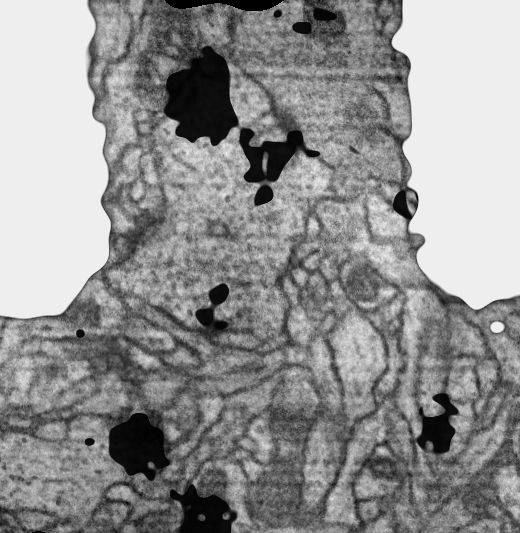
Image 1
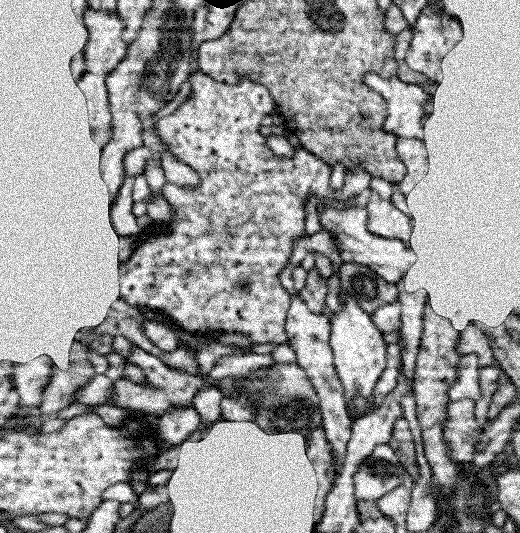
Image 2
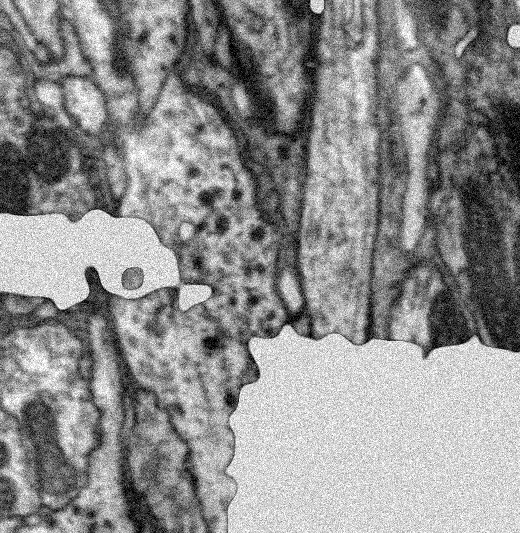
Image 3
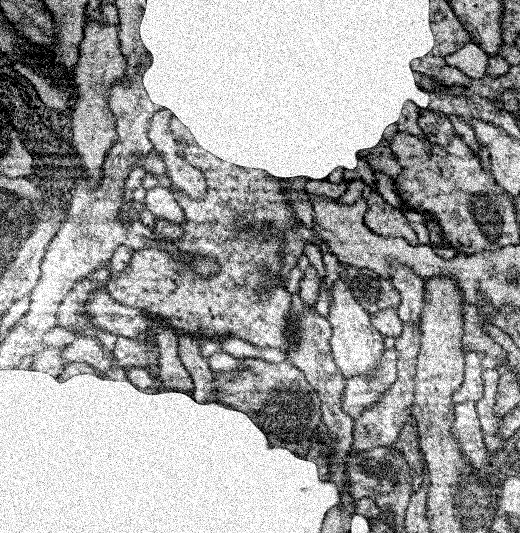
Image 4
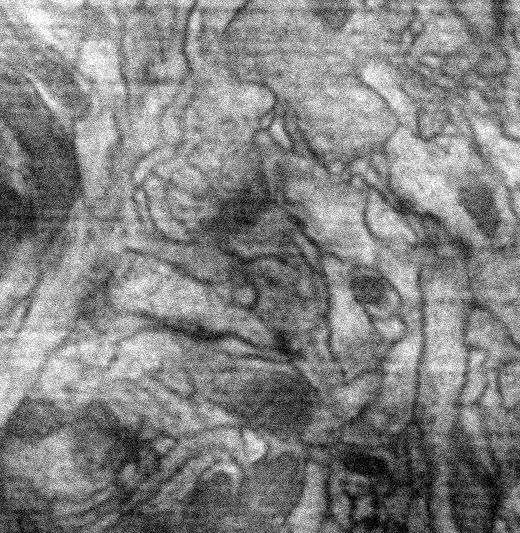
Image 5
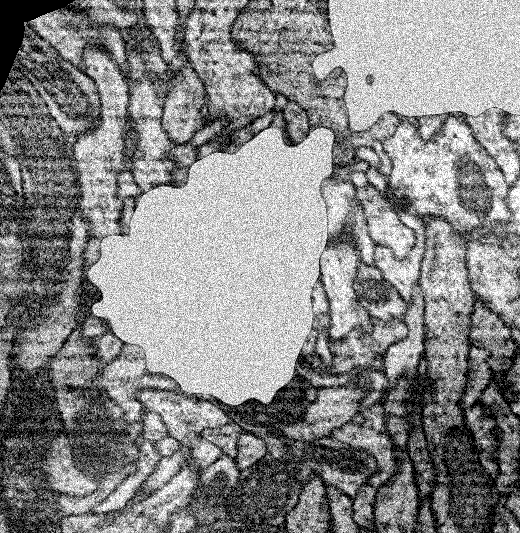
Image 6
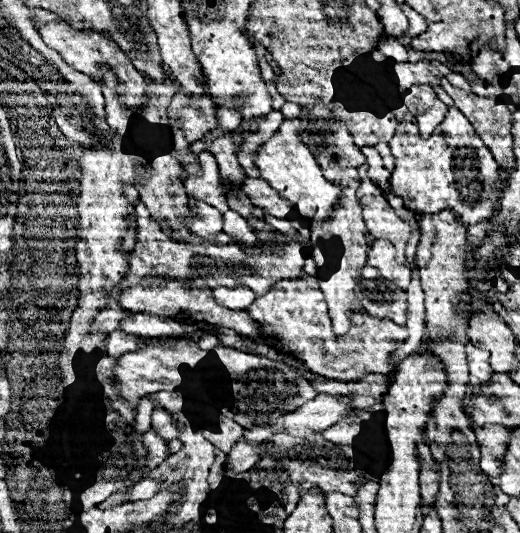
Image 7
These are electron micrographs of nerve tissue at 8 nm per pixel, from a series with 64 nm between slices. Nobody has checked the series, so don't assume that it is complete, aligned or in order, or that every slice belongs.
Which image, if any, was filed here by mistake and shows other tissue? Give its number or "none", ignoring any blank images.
3

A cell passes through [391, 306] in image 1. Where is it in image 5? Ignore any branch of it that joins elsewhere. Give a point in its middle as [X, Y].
[391, 329]

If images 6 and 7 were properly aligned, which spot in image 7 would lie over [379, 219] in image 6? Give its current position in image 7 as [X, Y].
[379, 219]

